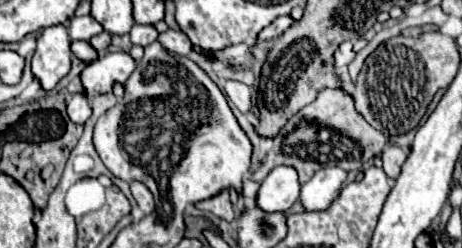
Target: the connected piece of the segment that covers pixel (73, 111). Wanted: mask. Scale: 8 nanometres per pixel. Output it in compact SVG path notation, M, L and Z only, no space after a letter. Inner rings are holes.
M84 93L68 95L68 99L66 99L66 109L68 109L68 117L70 117L72 121L76 121L78 125L84 125L84 121L92 115L90 103L88 103L88 99L84 97Z

